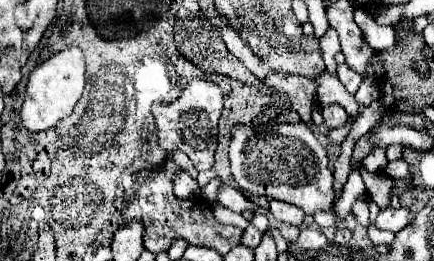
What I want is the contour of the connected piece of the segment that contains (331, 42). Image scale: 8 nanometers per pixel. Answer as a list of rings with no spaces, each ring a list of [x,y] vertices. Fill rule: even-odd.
[[[333,27],[327,29],[327,33],[321,39],[321,51],[323,51],[323,61],[329,73],[336,76],[335,53],[339,53],[339,39],[337,39],[337,31],[333,31]]]

